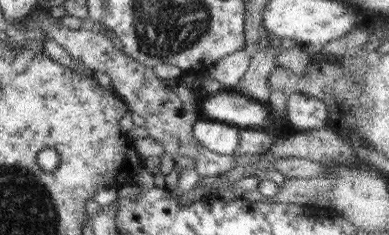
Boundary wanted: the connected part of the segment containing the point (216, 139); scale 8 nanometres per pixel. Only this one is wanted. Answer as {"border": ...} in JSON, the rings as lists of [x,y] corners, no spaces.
{"border":[[[199,118],[194,124],[195,139],[217,154],[236,155],[239,150],[239,129],[227,123]]]}

